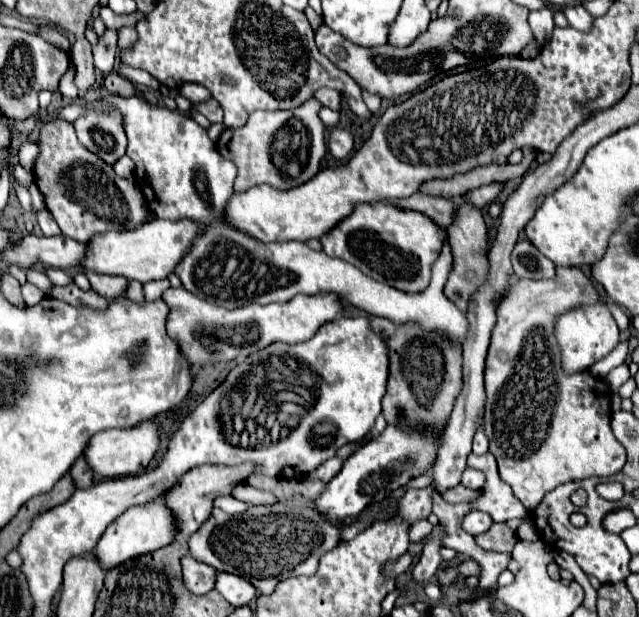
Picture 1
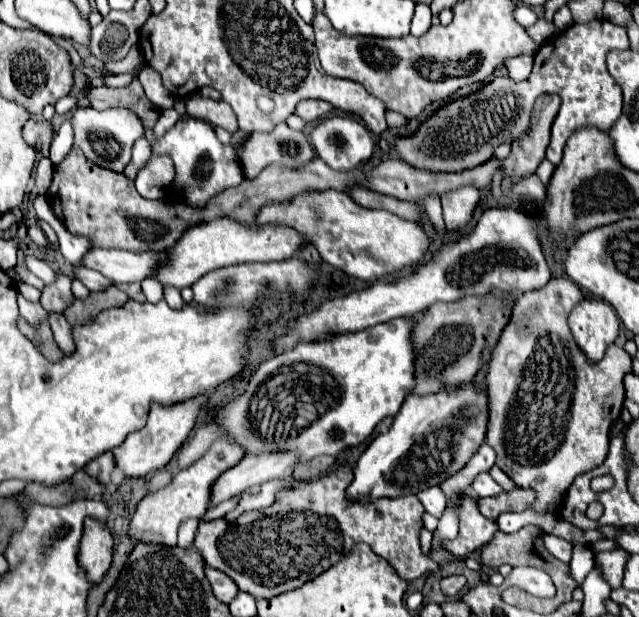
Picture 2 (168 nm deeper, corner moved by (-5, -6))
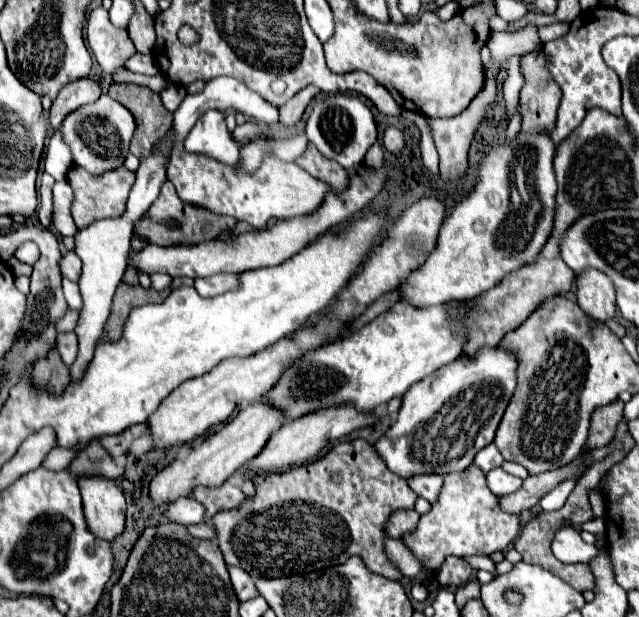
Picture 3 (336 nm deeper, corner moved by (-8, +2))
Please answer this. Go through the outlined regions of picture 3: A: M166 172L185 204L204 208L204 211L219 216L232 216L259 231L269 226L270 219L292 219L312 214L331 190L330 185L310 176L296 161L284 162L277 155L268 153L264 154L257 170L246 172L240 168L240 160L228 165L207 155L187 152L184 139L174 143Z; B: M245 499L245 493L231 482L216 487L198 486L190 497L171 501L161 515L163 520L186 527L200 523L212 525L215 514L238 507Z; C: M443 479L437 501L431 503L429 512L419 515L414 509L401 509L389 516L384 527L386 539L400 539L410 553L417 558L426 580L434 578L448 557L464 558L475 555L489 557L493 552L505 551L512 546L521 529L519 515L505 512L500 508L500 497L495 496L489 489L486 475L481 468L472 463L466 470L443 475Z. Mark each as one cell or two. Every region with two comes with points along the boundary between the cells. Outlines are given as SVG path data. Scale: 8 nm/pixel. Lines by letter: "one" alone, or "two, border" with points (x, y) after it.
A: one
B: two, border (189, 497), (195, 499), (204, 507), (202, 522)
C: two, border (420, 515), (413, 528), (404, 533), (400, 539)

